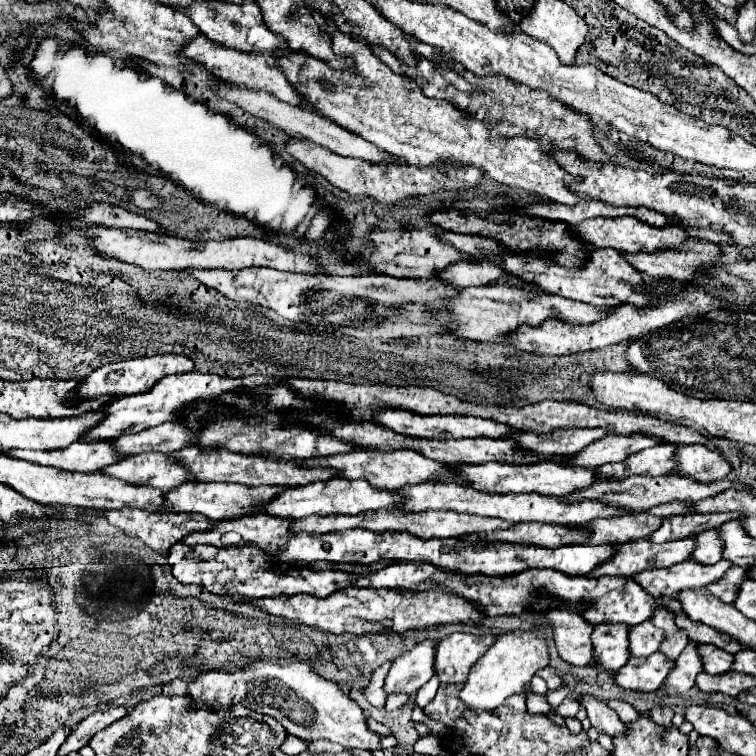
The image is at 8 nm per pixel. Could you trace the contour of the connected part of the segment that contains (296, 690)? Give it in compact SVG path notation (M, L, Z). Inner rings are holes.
M257 660L251 666L235 672L213 670L189 682L189 696L193 698L195 706L211 708L227 708L235 702L243 702L255 712L273 716L291 736L297 736L305 742L325 738L349 750L381 750L381 734L367 726L367 718L359 704L343 694L337 684L319 676L305 662L277 666L265 660Z

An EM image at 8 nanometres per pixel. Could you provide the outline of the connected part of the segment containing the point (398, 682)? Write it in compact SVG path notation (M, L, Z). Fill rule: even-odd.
M425 640L411 648L407 654L397 658L391 664L391 670L385 678L385 692L387 694L413 694L423 684L429 682L433 672L433 656L435 656L437 642Z

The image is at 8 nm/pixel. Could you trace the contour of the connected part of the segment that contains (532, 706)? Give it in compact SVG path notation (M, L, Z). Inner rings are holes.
M527 686L526 693L526 706L528 713L535 714L544 714L547 717L551 718L553 722L560 726L565 726L565 719L557 714L555 710L551 710L551 706L547 702L545 696L541 696L532 692L529 686Z

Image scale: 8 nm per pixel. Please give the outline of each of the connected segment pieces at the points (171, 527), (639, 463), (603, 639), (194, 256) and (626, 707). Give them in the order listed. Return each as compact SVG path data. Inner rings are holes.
M121 508L121 510L101 510L99 512L105 520L109 520L113 526L117 526L123 534L139 538L141 542L145 542L151 550L155 550L161 556L167 556L169 548L175 542L181 542L183 536L187 536L193 530L209 530L211 528L211 520L201 516L201 514L165 514L165 512L145 512L141 508Z
M655 444L653 448L641 450L619 464L605 464L601 472L633 472L633 474L649 474L649 476L663 476L669 474L673 468L673 454L677 444Z
M599 624L591 634L593 664L619 670L629 660L629 628L625 624Z
M89 226L87 234L93 236L93 246L103 254L141 266L145 270L187 270L187 268L223 268L241 270L249 266L267 266L285 270L285 248L269 244L259 238L231 238L221 242L189 242L161 232L141 232L141 230L121 230L105 226Z
M609 700L606 701L609 704L609 708L612 708L619 716L621 716L621 720L625 722L625 724L631 724L633 720L637 720L641 714L631 706L631 704L627 704L627 702L621 702L621 700Z

